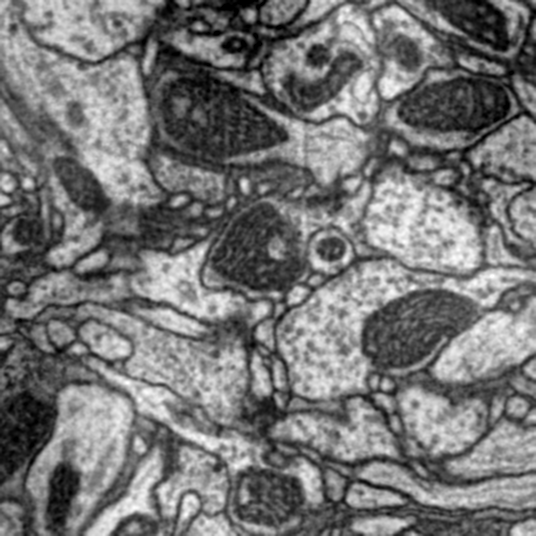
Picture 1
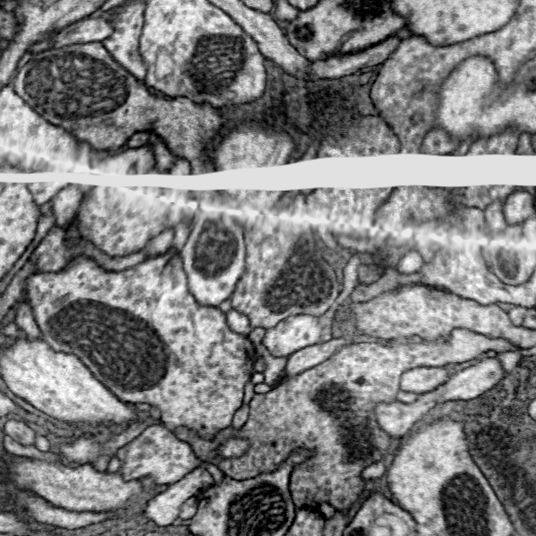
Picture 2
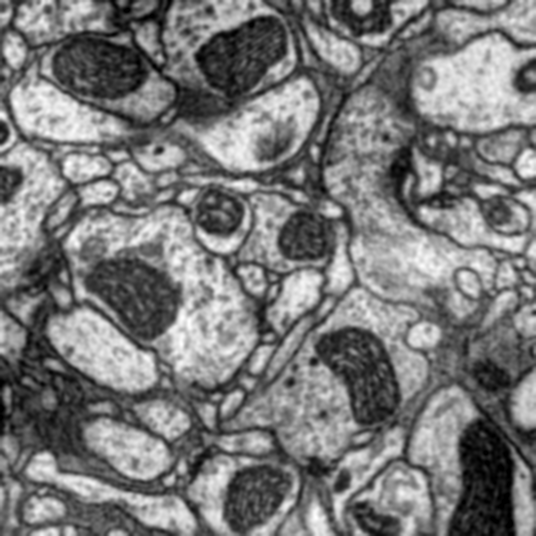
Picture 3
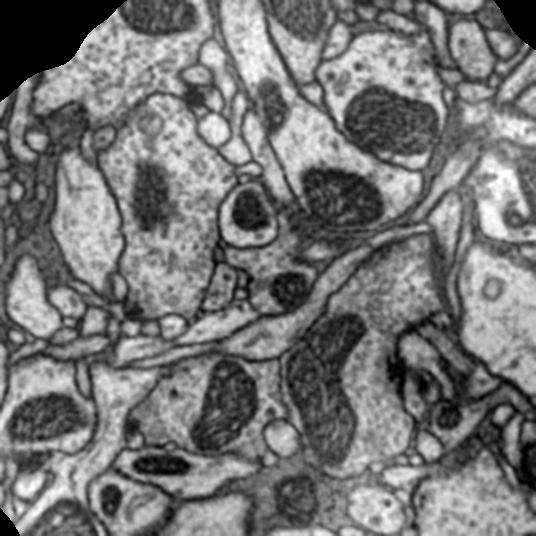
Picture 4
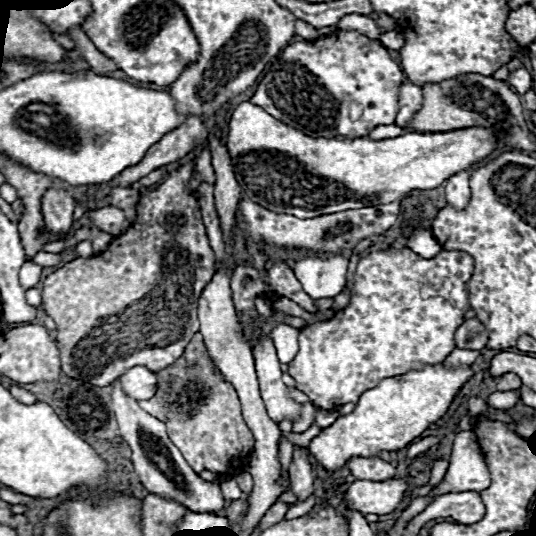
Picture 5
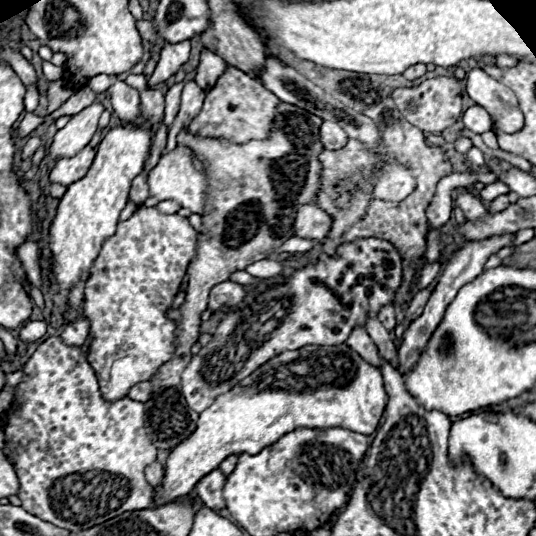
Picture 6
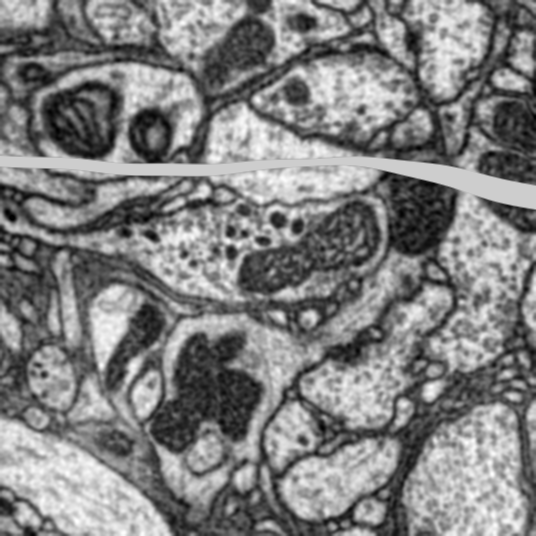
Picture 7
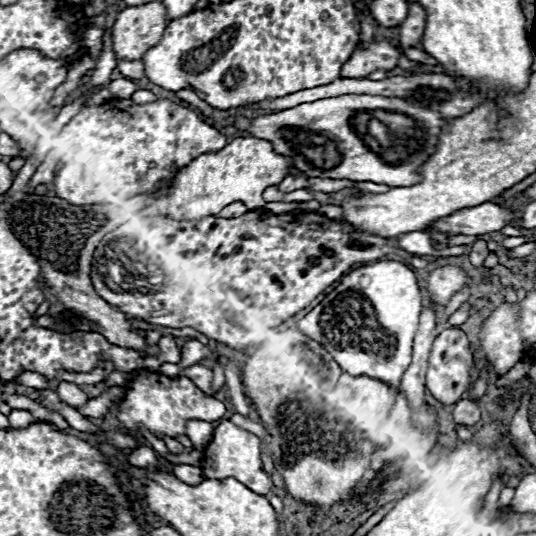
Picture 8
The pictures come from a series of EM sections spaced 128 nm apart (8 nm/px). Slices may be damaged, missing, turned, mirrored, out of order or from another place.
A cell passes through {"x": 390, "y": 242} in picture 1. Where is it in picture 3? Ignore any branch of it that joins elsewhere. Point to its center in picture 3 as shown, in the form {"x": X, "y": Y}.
{"x": 135, "y": 184}

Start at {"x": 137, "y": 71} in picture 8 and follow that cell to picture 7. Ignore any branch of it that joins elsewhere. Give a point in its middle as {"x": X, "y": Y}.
{"x": 358, "y": 20}

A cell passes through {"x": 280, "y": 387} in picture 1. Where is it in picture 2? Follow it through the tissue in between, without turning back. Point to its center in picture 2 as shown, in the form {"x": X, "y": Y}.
{"x": 240, "y": 419}

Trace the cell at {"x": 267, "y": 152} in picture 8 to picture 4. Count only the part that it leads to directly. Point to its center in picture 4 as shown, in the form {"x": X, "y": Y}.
{"x": 340, "y": 187}

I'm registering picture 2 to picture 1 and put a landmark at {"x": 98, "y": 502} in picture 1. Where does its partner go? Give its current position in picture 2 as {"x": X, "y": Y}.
{"x": 423, "y": 520}

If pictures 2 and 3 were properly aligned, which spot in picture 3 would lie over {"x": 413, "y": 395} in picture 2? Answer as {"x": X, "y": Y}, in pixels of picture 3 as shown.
{"x": 424, "y": 343}

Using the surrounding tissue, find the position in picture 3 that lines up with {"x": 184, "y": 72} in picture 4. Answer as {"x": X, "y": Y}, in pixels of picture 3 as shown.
{"x": 73, "y": 193}

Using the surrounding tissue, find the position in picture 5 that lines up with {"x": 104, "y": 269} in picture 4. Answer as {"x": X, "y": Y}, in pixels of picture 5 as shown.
{"x": 377, "y": 409}

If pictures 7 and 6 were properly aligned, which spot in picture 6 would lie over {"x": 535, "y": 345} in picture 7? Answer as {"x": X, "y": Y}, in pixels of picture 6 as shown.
{"x": 13, "y": 390}

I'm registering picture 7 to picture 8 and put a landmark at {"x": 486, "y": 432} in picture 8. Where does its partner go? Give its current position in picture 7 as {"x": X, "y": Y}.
{"x": 23, "y": 437}

